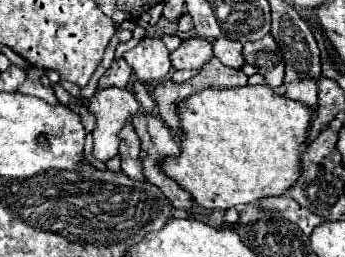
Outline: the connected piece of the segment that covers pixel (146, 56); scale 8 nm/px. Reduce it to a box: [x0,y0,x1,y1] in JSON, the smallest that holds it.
[124,37,172,83]

